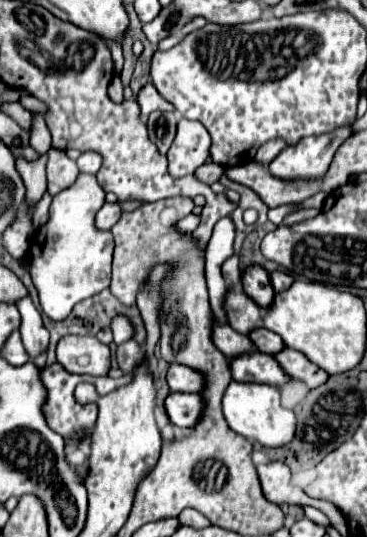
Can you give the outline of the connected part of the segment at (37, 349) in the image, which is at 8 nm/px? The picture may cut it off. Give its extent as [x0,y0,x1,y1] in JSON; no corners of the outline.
[16,297,48,359]

